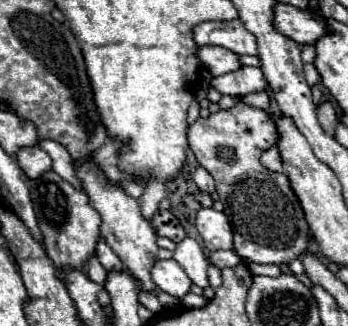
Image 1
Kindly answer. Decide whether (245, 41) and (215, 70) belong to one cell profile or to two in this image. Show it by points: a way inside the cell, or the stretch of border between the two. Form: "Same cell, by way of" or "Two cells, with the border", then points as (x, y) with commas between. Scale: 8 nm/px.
Two cells, with the border (199, 47), (207, 45), (221, 46), (222, 48), (226, 48), (226, 50), (231, 50), (232, 52), (234, 52), (234, 54), (237, 54), (239, 57)

